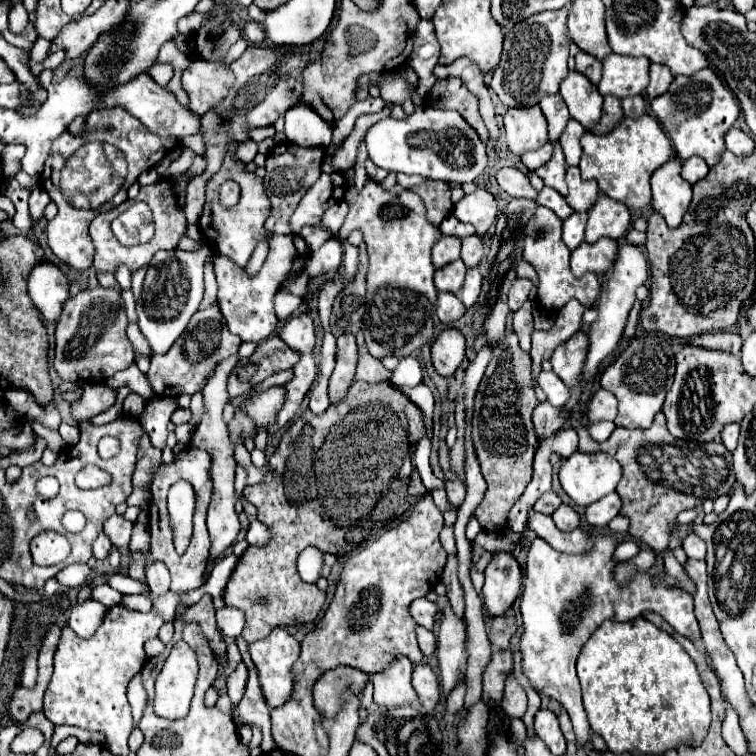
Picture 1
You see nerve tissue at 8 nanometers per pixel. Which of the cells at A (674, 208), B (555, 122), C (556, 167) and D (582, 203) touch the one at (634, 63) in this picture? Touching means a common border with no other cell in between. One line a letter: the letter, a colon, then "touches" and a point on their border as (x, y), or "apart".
A: apart
B: apart
C: apart
D: apart

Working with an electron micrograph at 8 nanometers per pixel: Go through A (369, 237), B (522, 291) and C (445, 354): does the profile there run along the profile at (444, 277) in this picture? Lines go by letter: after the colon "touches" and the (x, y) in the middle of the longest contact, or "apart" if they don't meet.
A: touches (433, 281)
B: apart
C: apart

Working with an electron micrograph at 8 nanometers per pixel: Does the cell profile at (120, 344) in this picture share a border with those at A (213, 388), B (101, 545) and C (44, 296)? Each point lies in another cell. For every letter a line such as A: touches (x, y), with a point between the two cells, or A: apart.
A: apart
B: apart
C: touches (62, 309)

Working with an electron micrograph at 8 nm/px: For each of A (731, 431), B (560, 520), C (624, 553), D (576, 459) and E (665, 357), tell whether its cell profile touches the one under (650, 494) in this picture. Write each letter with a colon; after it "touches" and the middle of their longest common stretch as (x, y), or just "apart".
A: touches (726, 447)
B: apart
C: touches (635, 540)
D: touches (618, 464)
E: touches (640, 428)

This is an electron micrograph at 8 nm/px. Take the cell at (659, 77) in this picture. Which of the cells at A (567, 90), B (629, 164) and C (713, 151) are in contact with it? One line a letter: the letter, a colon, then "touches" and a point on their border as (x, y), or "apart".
A: apart
B: apart
C: touches (663, 92)

